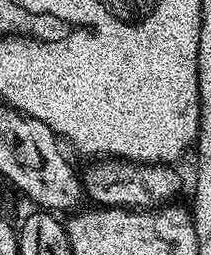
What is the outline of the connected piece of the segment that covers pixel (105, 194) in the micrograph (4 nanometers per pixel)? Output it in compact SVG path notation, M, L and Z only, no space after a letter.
M98 159L80 173L85 196L107 209L156 209L173 202L182 189L182 177L169 164L143 165L121 159Z

